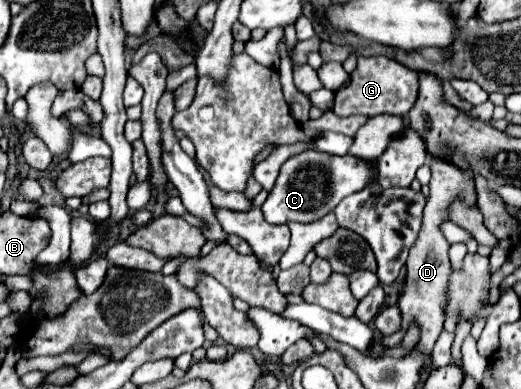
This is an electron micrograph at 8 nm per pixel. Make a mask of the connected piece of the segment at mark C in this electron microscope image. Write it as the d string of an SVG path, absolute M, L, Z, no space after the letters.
M306 150L290 160L286 160L280 168L280 176L262 204L264 220L270 224L286 224L286 222L314 222L330 214L338 202L354 192L360 192L368 182L374 182L374 162L358 160L350 154L334 156L320 150Z

